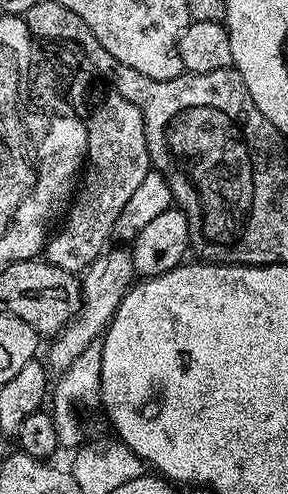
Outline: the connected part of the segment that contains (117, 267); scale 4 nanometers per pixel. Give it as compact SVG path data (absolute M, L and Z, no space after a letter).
M127 248L106 249L89 264L83 272L80 286L82 288L82 303L76 314L66 326L49 343L48 359L49 370L56 375L62 374L71 367L72 362L84 353L84 349L95 342L106 327L110 319L118 311L119 303L133 284L136 272L132 265L130 252Z

